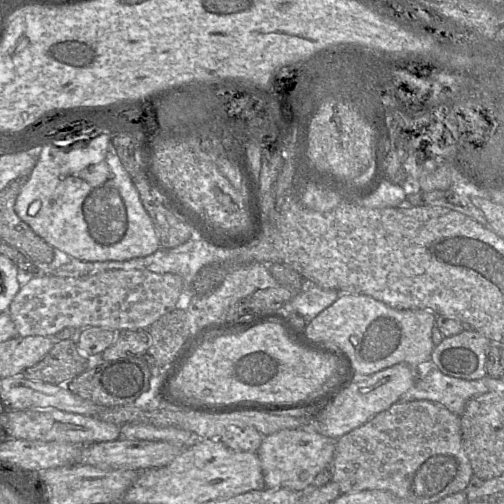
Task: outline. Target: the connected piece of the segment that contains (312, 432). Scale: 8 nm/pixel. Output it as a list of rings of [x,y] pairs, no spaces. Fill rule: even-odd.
[[[312,423],[295,429],[283,429],[268,435],[257,450],[269,489],[290,488],[302,491],[313,486],[320,471],[334,458],[336,440],[316,431]]]

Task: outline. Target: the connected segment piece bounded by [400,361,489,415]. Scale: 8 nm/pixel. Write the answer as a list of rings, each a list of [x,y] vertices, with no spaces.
[[[431,361],[424,367],[412,368],[418,370],[418,379],[402,395],[400,401],[429,400],[440,403],[449,411],[460,415],[468,400],[489,391],[484,378],[466,380],[449,376]]]

